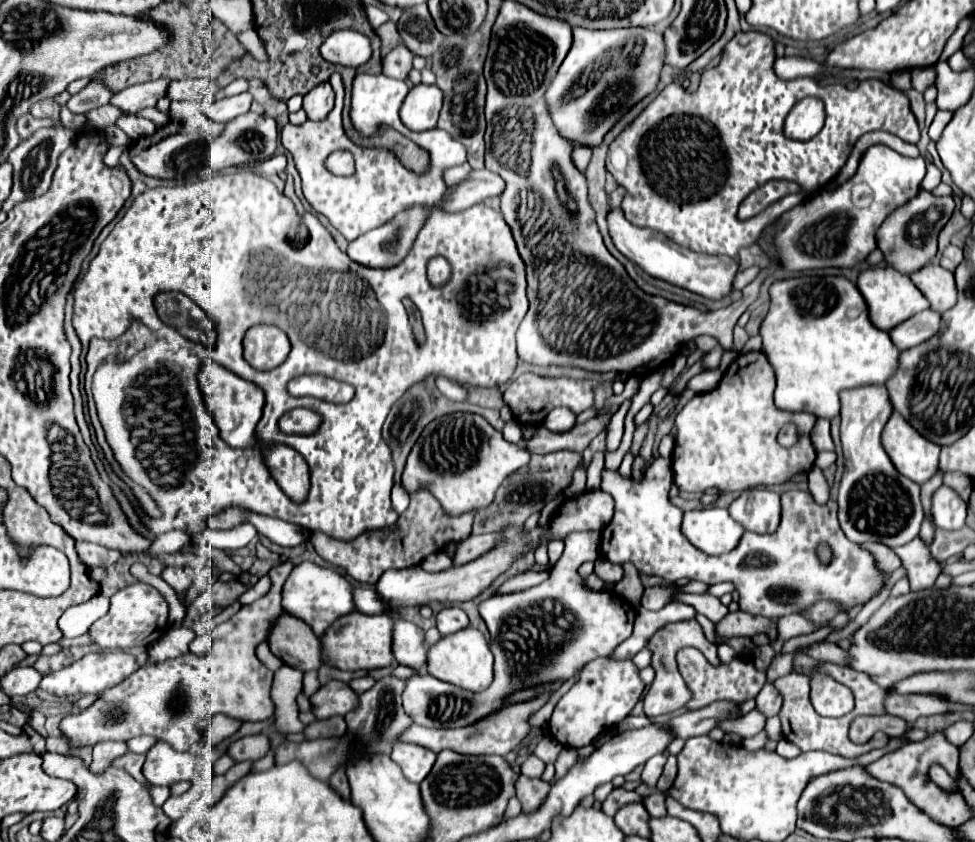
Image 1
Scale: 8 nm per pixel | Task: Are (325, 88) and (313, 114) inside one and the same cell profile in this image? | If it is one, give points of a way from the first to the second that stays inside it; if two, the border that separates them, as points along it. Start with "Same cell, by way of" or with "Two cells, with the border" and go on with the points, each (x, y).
Same cell, by way of (319, 101)

